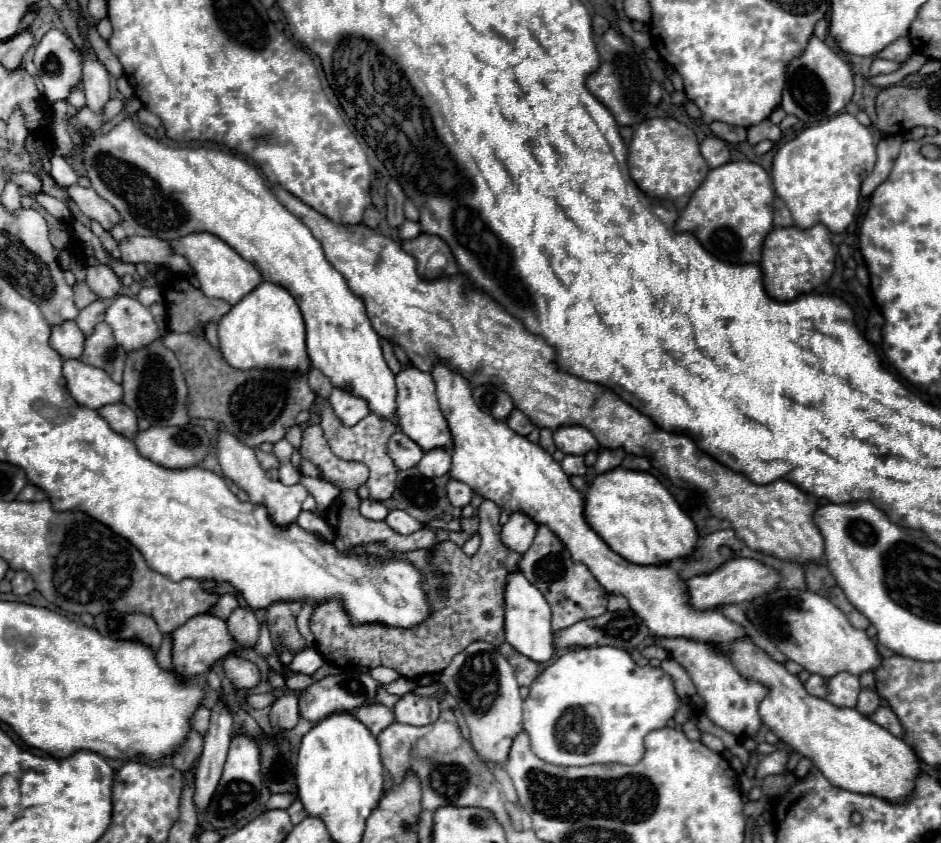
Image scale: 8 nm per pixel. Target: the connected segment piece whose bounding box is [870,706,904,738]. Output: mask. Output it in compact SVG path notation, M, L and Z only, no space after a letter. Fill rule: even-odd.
M880 706L880 708L872 714L870 720L874 720L876 724L880 724L880 726L886 728L888 732L892 732L894 736L900 736L900 738L904 736L904 728L902 728L898 716L896 716L888 706Z

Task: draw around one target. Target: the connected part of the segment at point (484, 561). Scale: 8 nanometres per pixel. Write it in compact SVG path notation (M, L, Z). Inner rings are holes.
M486 500L480 506L482 512L482 524L484 524L484 532L482 532L482 544L478 548L478 552L474 556L466 556L462 552L460 546L456 546L454 542L442 542L438 548L434 548L434 556L430 562L430 556L424 550L414 550L414 552L406 552L402 556L398 556L396 560L406 560L408 564L414 564L420 572L422 572L422 590L426 592L428 604L430 604L430 616L412 628L394 628L394 626L386 626L380 622L370 622L370 624L352 624L350 616L346 614L346 610L342 608L342 604L338 600L328 600L322 602L314 608L312 614L312 634L316 638L316 648L318 652L336 666L366 666L366 668L378 668L378 666L386 666L386 668L394 668L400 676L404 678L420 678L420 676L436 676L440 674L450 660L460 654L468 644L472 642L488 642L494 644L496 648L500 648L504 644L504 592L506 592L506 576L510 572L518 570L520 564L520 554L510 552L502 542L500 542L500 508ZM434 566L444 566L444 582L448 584L448 598L442 598L436 590L436 582L440 582L436 578Z

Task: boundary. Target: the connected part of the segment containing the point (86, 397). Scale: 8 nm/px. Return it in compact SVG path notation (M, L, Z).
M64 360L64 378L72 398L80 406L100 410L102 406L122 402L122 386L100 368L82 364L80 360Z

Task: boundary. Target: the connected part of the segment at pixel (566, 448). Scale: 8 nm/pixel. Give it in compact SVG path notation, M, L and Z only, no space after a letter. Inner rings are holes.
M582 426L558 428L554 432L554 442L556 442L558 450L562 450L564 454L572 454L572 456L584 456L592 450L598 450L598 442Z

